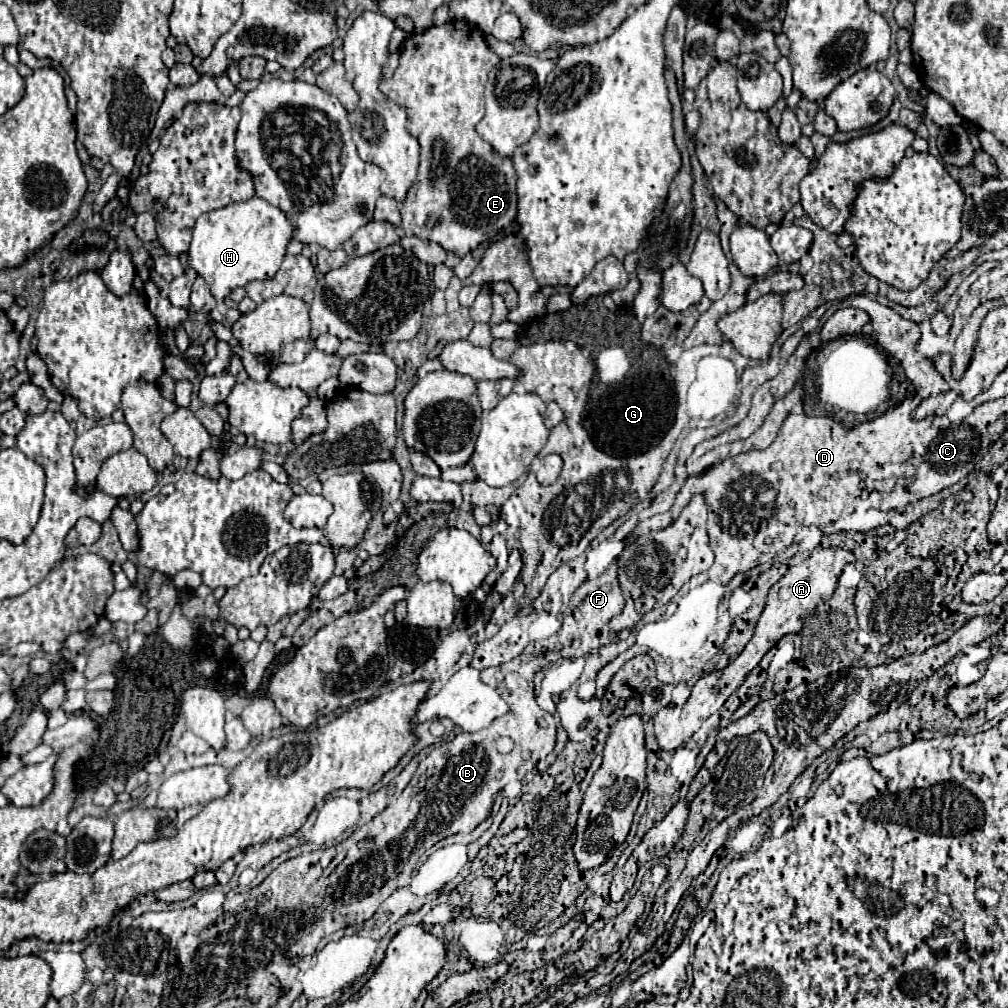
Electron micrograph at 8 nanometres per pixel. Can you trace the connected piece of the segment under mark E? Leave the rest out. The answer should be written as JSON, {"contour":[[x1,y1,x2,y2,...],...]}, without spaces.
{"contour":[[448,21,446,25,440,25,440,27,430,27,426,29,424,33,416,33,412,37,408,37,402,45,402,55,400,55,400,67,396,69,396,73,390,77,390,79,384,79,380,89,384,95,388,95,390,99,394,99,398,105,406,107,408,111,408,131,420,141,420,169,418,169,418,175,416,175,416,183,414,187,408,191,406,199,402,201,402,231,406,235,416,235,420,239,428,239,428,241,434,241,438,245,442,245,446,251,452,251,456,253,458,257,470,253,472,249,476,249,482,241,490,239,492,235,500,233,500,231,506,229,510,223,514,223,516,219,516,171,514,171,514,165,512,165,512,159,506,159,506,157,500,157,490,143,486,143,478,133,476,133,476,123,484,117,484,85,486,85,486,79,488,79,488,73,490,69,494,69,496,65,500,63,500,57,488,47,488,43,484,41,484,35,482,31,468,23,468,21]]}

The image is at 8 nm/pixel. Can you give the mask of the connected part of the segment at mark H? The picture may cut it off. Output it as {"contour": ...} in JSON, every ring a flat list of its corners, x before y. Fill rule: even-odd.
{"contour":[[252,197,244,203,232,203,198,217,192,229,190,247,186,251,188,265,204,277,210,293,220,301,226,299,236,287,244,287,254,279,274,277,286,255,292,231,294,227,286,215,260,197]]}

